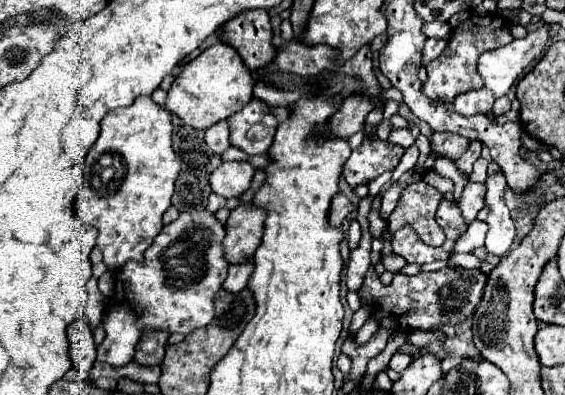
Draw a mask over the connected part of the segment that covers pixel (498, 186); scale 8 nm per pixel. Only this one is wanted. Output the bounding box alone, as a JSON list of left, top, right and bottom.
[485,173,515,257]

